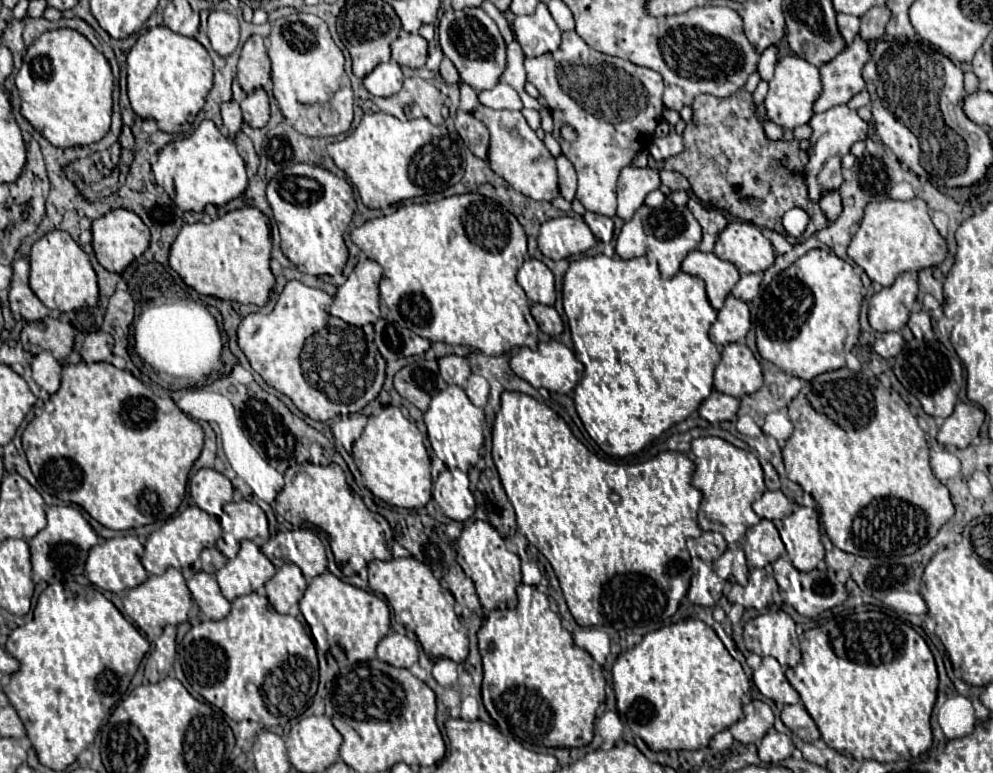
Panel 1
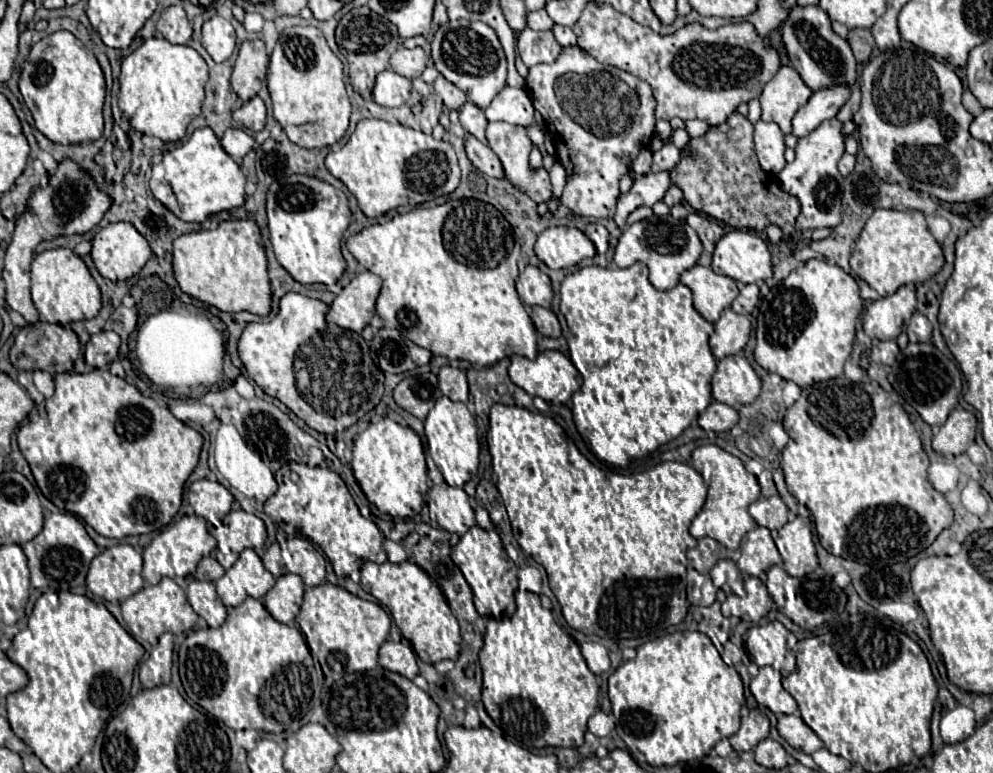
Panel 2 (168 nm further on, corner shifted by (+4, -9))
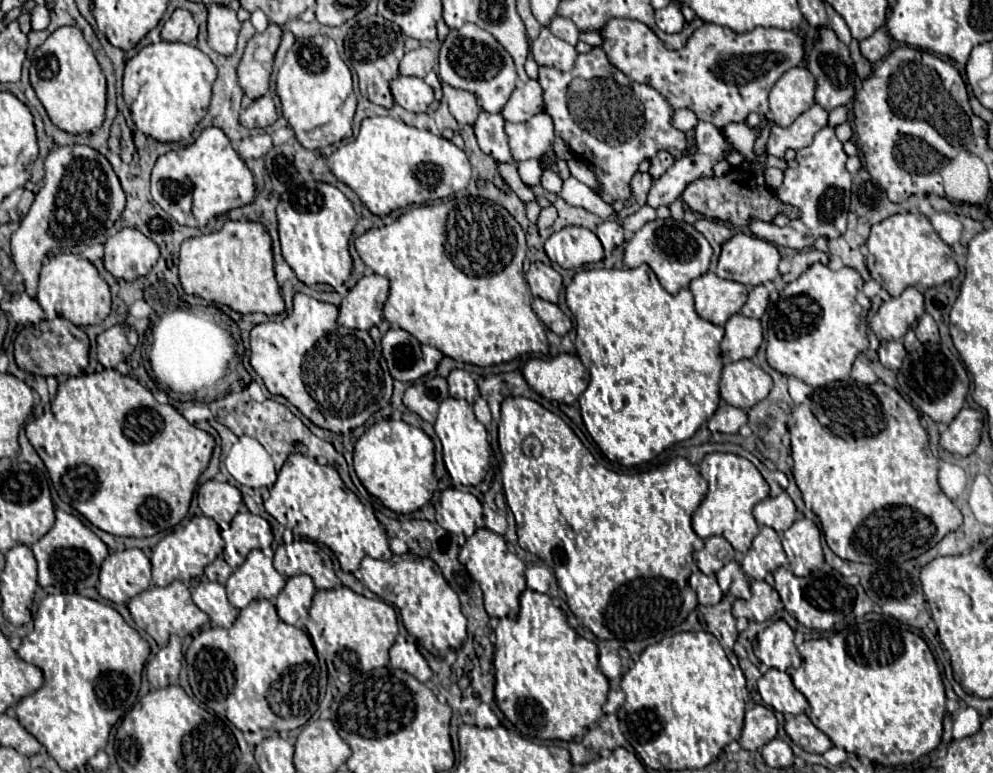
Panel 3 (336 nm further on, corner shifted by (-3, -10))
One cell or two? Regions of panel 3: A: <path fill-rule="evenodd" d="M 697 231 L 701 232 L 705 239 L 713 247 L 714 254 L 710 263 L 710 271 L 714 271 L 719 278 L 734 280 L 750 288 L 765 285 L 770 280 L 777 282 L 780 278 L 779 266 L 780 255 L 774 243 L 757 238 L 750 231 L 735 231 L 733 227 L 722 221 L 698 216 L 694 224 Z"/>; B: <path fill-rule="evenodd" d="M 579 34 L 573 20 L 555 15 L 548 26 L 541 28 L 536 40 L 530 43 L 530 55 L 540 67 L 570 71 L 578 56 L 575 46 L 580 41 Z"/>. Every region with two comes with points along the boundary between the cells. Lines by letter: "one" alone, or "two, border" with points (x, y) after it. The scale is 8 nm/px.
A: two, border (735, 231), (722, 244), (714, 271)
B: two, border (545, 27), (560, 39), (564, 39), (574, 46)

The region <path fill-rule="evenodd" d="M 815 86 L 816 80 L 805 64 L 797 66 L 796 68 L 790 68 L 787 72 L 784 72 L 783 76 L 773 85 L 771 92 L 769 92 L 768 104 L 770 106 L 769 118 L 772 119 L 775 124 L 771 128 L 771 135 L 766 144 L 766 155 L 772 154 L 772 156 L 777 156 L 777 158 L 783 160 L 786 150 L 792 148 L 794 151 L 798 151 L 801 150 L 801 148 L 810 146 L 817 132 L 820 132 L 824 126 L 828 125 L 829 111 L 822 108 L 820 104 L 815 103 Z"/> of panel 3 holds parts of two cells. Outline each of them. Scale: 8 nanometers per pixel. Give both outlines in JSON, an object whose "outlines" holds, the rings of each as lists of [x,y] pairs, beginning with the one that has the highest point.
{"outlines":[[[[805,64],[790,68],[771,88],[769,118],[777,126],[790,126],[815,103],[816,80]]],[[[813,103],[790,126],[782,128],[774,124],[766,144],[766,155],[772,154],[783,160],[785,151],[789,148],[798,151],[810,146],[817,132],[828,125],[828,118],[829,111],[822,108],[820,104]]]]}

